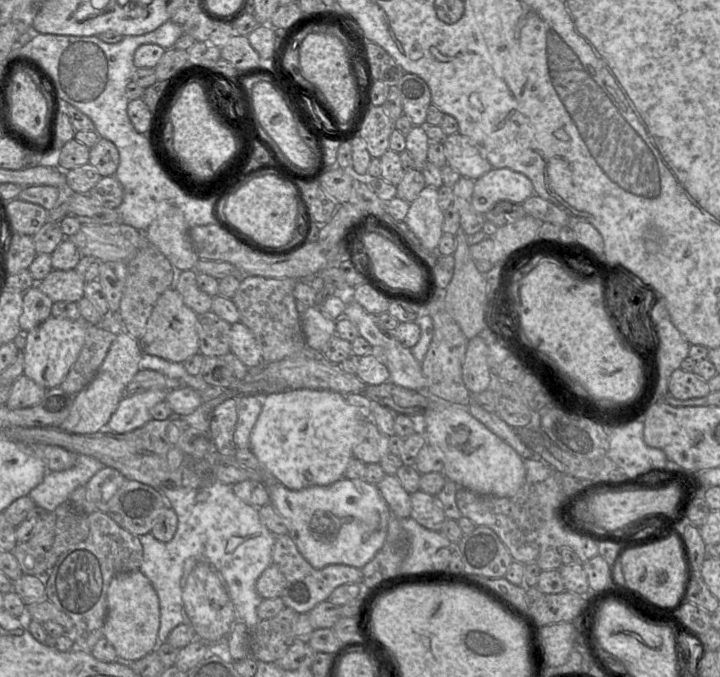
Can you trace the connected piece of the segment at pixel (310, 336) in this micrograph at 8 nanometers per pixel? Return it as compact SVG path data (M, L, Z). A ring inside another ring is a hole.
M309 307L301 316L301 326L307 345L323 352L335 335L335 323L336 320L325 317L318 307Z

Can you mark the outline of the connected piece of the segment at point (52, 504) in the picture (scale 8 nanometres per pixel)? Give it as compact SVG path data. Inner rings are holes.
M77 455L72 468L47 472L43 481L28 496L37 506L53 513L61 504L68 502L69 495L77 487L86 486L92 476L104 467L106 466L94 457Z

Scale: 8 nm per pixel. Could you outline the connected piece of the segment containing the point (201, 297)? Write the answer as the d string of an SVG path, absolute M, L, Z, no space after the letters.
M195 269L178 272L174 289L180 294L185 305L200 315L211 311L213 297L199 289L197 274Z

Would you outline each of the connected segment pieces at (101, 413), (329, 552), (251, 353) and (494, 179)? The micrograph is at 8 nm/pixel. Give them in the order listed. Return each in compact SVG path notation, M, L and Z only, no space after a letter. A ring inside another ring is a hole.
M120 331L105 357L102 365L92 381L75 395L73 405L67 419L60 429L73 434L94 434L106 428L112 414L120 401L125 397L126 387L140 370L142 349L138 340L126 331Z
M343 477L329 486L291 490L280 482L269 487L270 504L287 521L288 534L300 554L316 569L344 564L361 569L382 547L390 508L378 486L365 479Z
M240 321L231 325L230 351L248 368L264 363L252 331Z
M492 168L475 180L472 205L478 213L486 214L498 202L523 204L534 194L534 185L524 174L508 168Z

